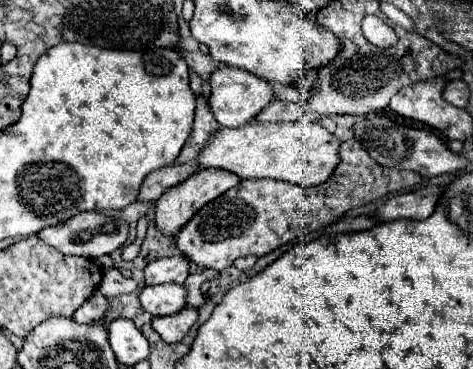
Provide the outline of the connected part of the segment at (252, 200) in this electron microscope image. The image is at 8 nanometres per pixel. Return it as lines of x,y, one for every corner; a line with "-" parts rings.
352,138
342,142
340,164
324,184
302,188
298,184
278,180
240,180
236,188
230,188
200,208
178,230
174,242
188,260
220,272
232,266
232,262
240,256
264,256
302,234
334,224
348,210
366,206
390,192
410,190
420,182
422,176
418,172
376,164
368,156
368,150

